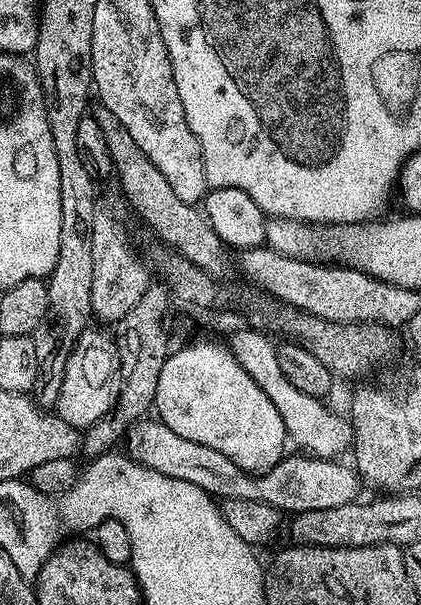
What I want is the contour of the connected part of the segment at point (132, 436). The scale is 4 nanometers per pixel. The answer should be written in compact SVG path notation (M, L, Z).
M152 417L145 418L132 427L126 436L127 443L127 454L143 467L154 469L166 477L174 477L178 481L190 481L190 485L198 485L198 489L220 501L262 501L266 505L277 507L282 513L299 513L310 509L334 509L357 498L357 472L349 464L348 468L346 464L340 463L344 461L318 459L307 453L288 453L278 461L278 465L274 465L274 469L261 475L251 475L238 469L230 457L222 457L222 453L215 449L198 445L198 441L186 441L186 437L178 437L174 429Z

